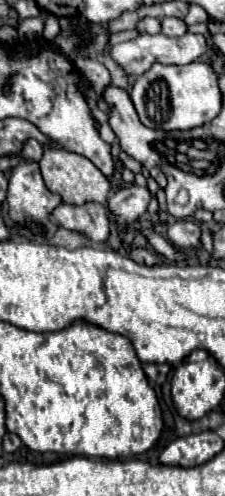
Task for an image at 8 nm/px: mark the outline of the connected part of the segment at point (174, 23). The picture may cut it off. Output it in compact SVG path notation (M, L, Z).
M163 18L161 26L163 26L163 34L167 36L183 36L187 32L187 24L181 18Z

